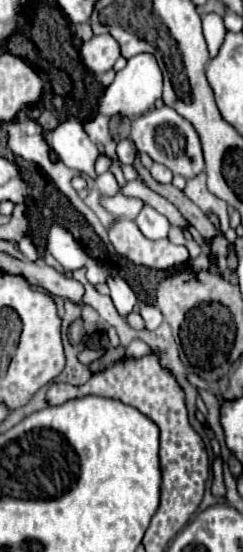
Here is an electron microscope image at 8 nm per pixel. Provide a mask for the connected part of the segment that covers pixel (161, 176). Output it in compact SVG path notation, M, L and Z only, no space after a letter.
M152 164L150 174L152 174L158 182L162 182L162 184L168 184L168 182L172 180L172 172L170 172L164 164Z

